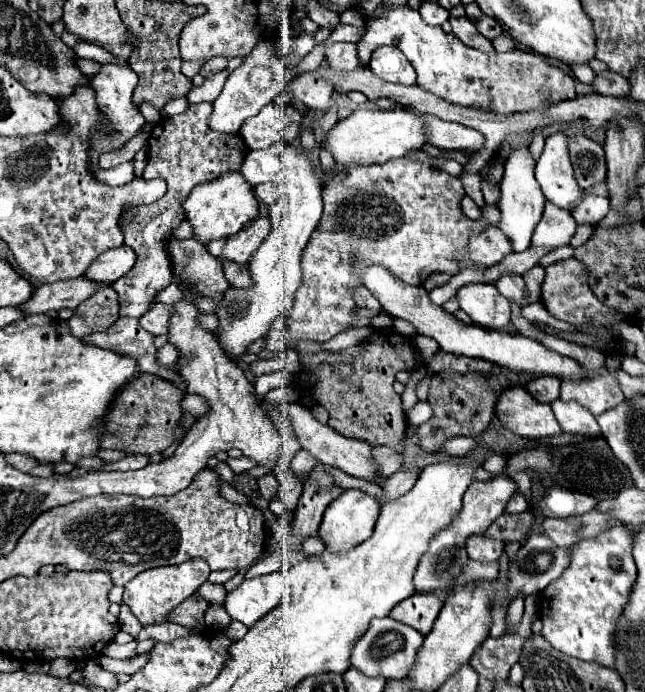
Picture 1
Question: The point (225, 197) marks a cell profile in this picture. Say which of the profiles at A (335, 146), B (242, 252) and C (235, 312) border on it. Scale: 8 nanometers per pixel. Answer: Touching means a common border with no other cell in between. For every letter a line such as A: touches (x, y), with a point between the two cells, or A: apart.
A: apart
B: touches (233, 233)
C: touches (244, 178)

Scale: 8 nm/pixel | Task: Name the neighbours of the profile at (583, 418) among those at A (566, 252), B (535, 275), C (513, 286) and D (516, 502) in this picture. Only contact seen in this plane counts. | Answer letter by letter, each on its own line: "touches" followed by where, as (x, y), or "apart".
A: apart
B: apart
C: apart
D: apart

